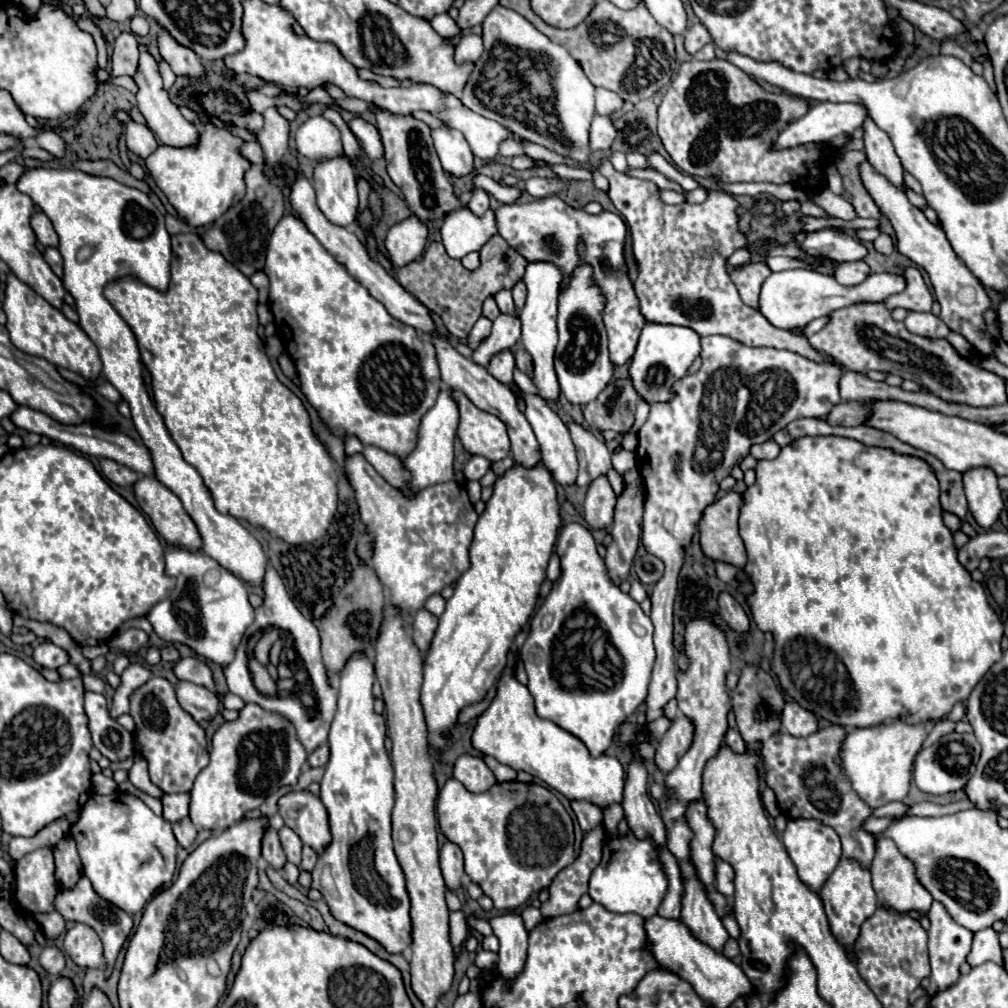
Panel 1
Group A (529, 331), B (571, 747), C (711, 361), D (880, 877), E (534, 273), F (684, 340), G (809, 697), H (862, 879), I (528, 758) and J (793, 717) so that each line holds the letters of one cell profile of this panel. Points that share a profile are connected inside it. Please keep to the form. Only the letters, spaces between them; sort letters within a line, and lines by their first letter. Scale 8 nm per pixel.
A E
B I
C
D
F
G
H
J

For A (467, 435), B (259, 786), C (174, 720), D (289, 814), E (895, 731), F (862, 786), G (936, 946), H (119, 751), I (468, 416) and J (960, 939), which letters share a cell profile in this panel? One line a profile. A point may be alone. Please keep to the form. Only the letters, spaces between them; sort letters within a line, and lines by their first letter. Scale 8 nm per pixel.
A I
B
C
D
E F
G J
H

